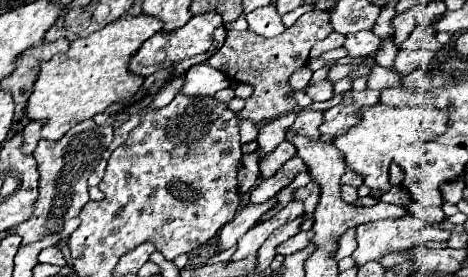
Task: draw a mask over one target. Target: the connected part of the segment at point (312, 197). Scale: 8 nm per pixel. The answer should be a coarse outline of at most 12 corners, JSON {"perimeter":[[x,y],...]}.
{"perimeter":[[317,182],[295,190],[295,200],[305,204],[305,214],[313,216],[319,202]]}

